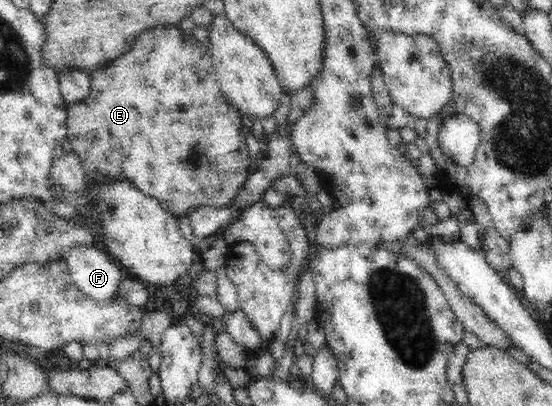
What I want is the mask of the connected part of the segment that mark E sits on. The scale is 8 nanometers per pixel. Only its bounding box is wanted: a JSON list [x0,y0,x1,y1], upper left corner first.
[67,26,254,219]

